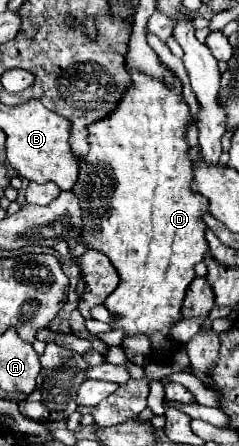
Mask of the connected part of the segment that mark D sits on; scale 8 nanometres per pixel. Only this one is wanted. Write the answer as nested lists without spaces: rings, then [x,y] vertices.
[[[127,67],[127,71],[131,83],[117,107],[107,117],[89,125],[89,153],[79,163],[79,179],[73,187],[73,195],[79,197],[79,207],[83,211],[79,241],[89,249],[105,253],[119,273],[121,281],[117,289],[103,301],[113,315],[109,327],[123,329],[125,337],[139,333],[149,337],[151,359],[157,363],[171,363],[171,353],[179,347],[171,337],[171,327],[183,319],[181,303],[189,283],[195,279],[193,267],[209,253],[205,241],[207,225],[201,219],[209,211],[209,201],[191,191],[193,163],[185,137],[193,117],[183,99],[183,83],[175,77],[169,85],[133,67]]]

